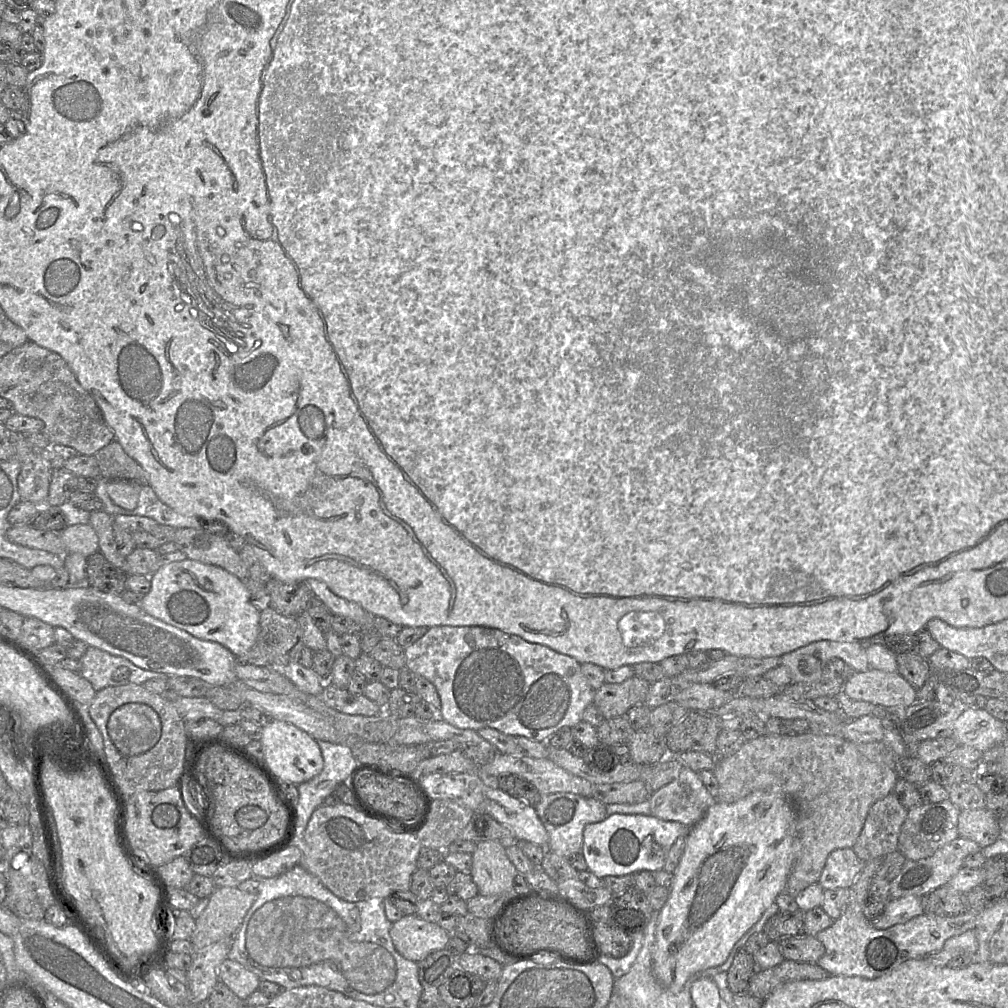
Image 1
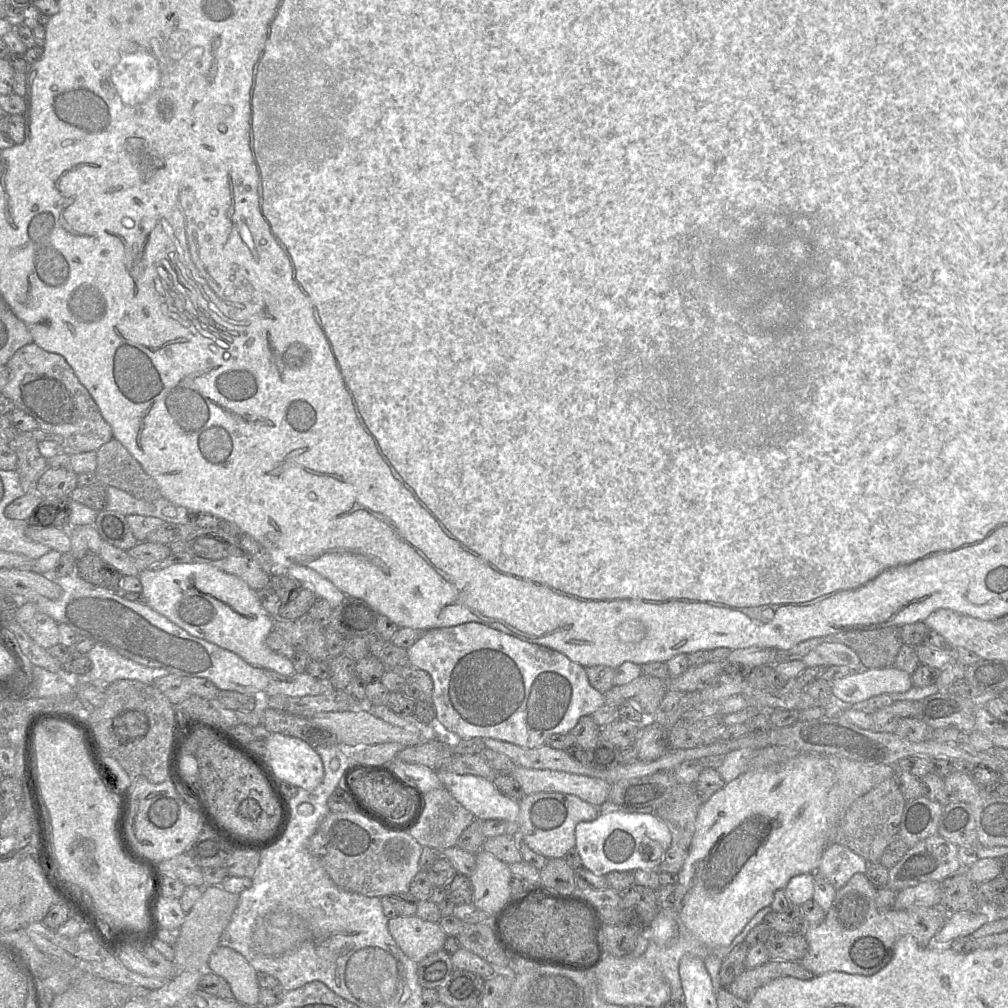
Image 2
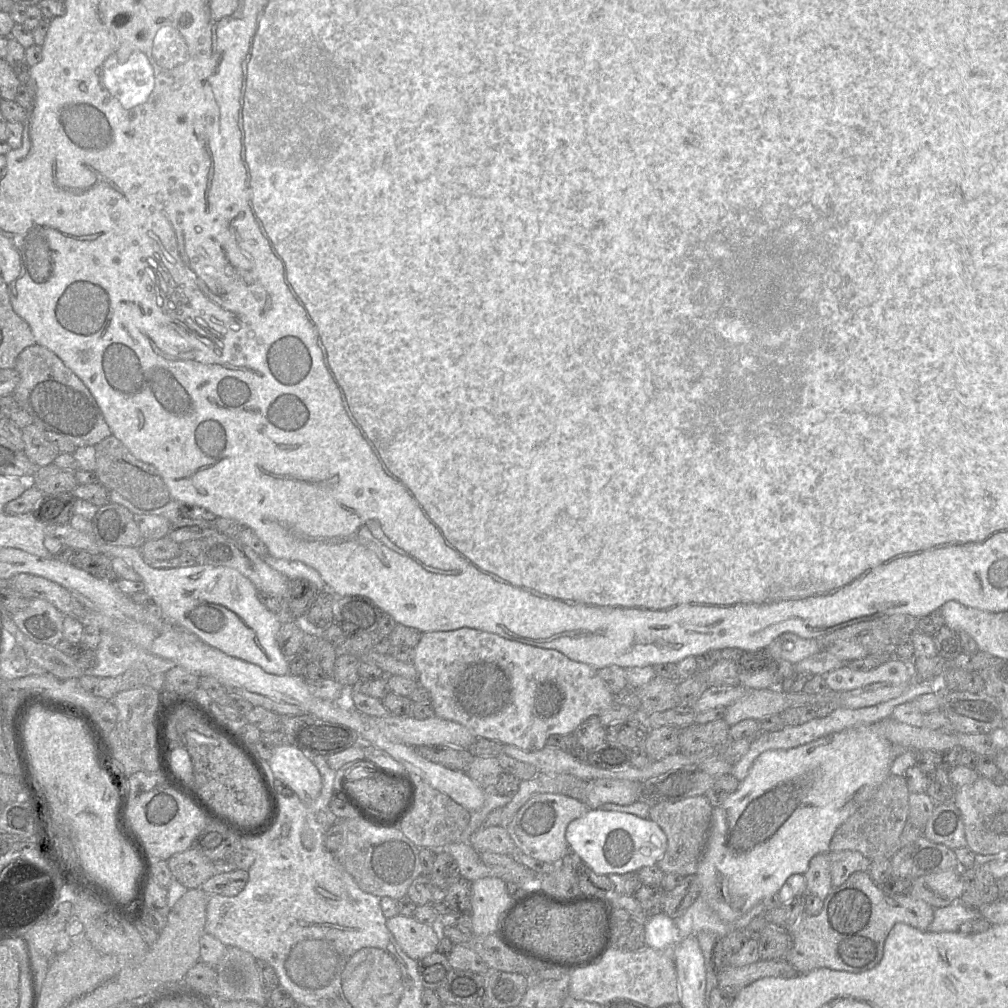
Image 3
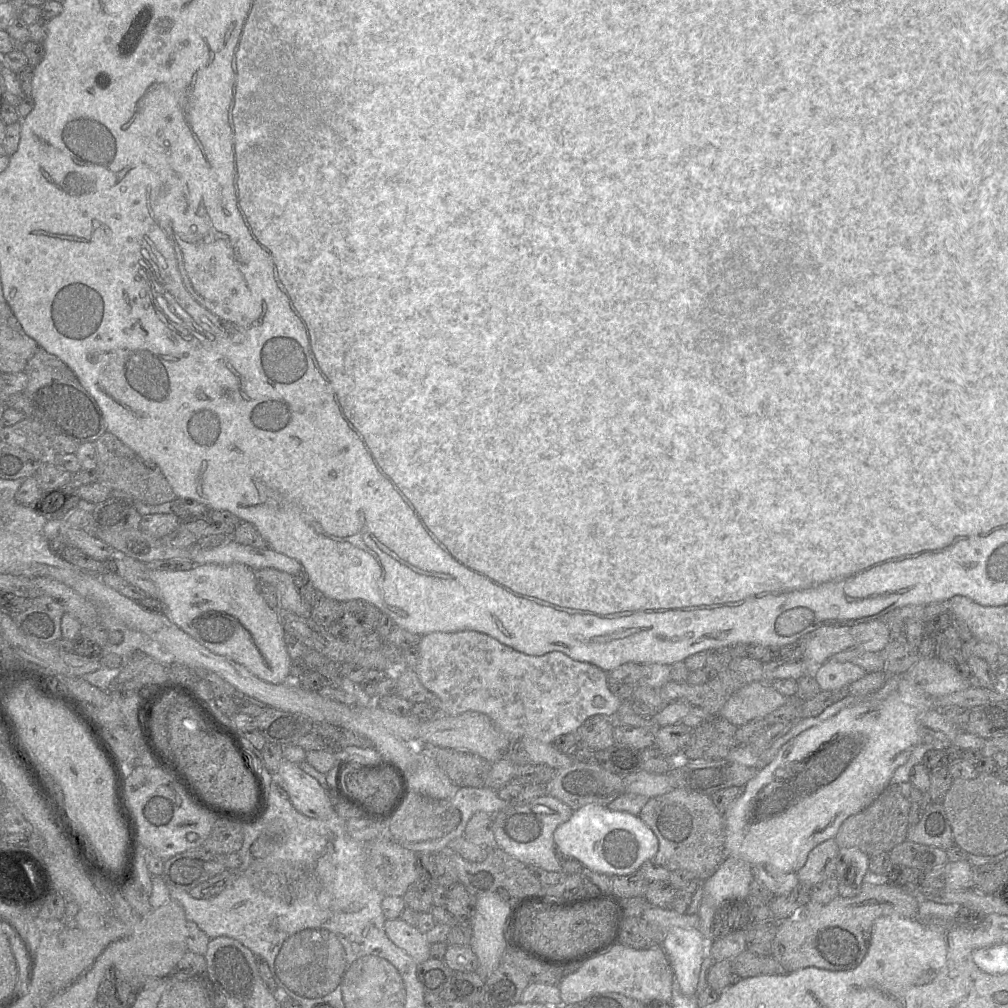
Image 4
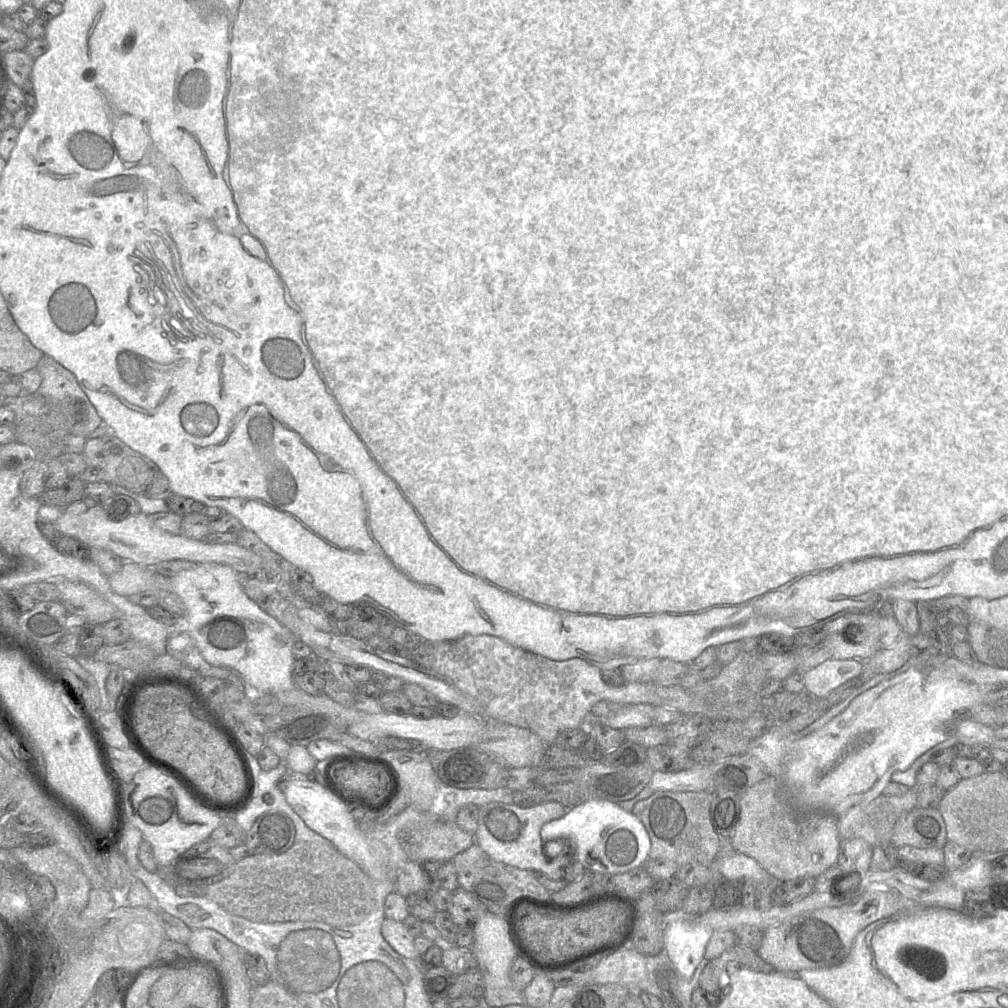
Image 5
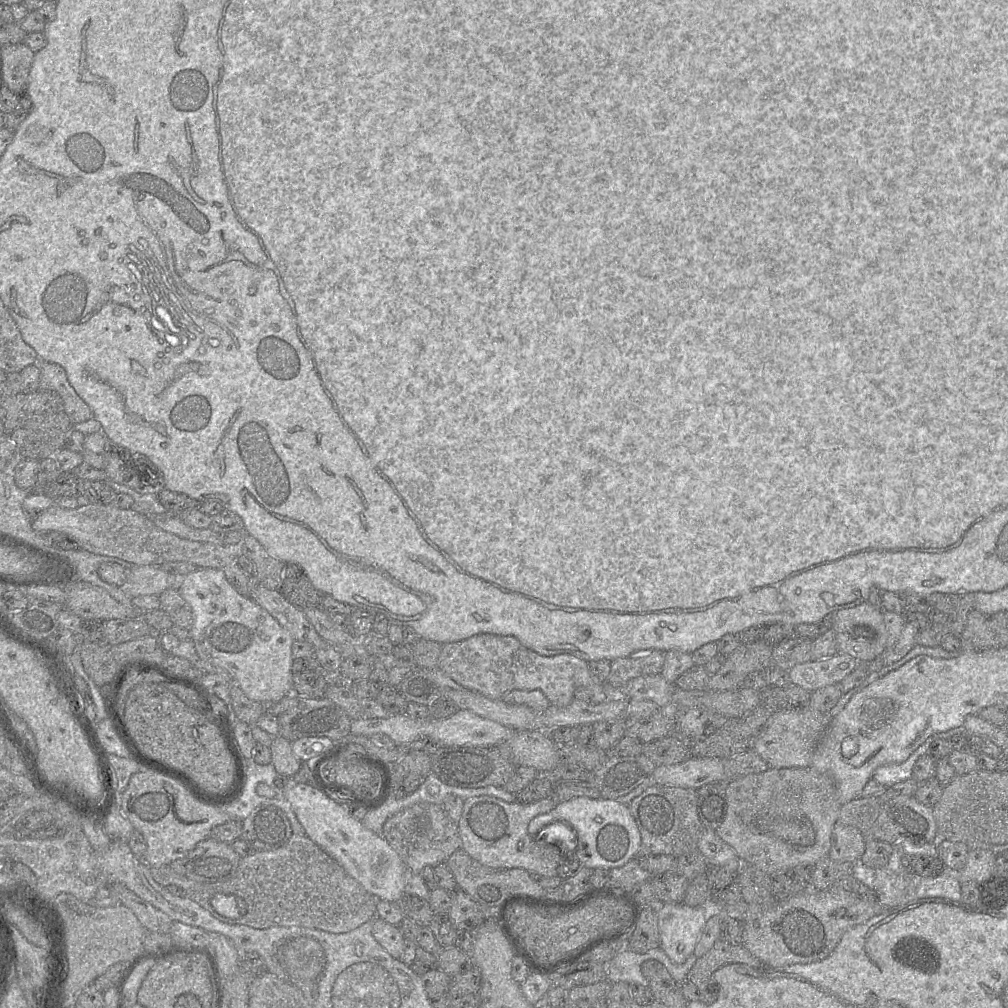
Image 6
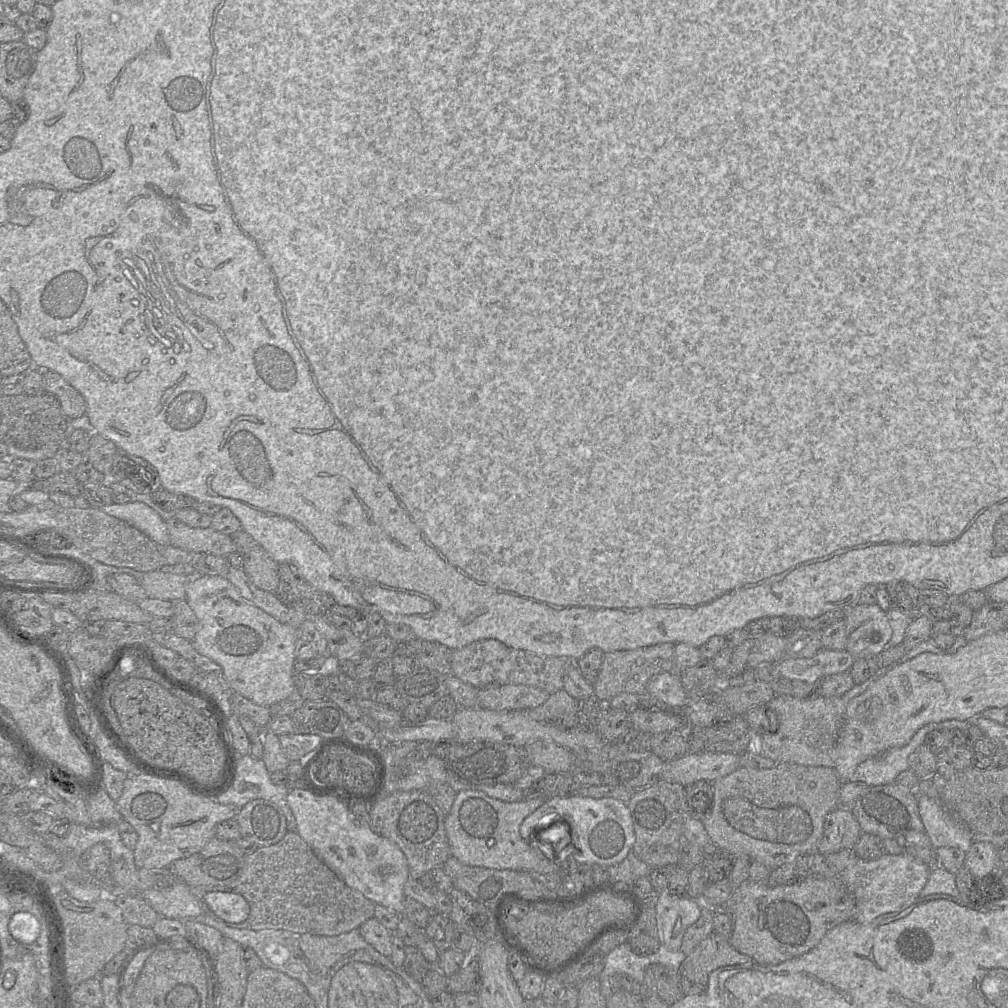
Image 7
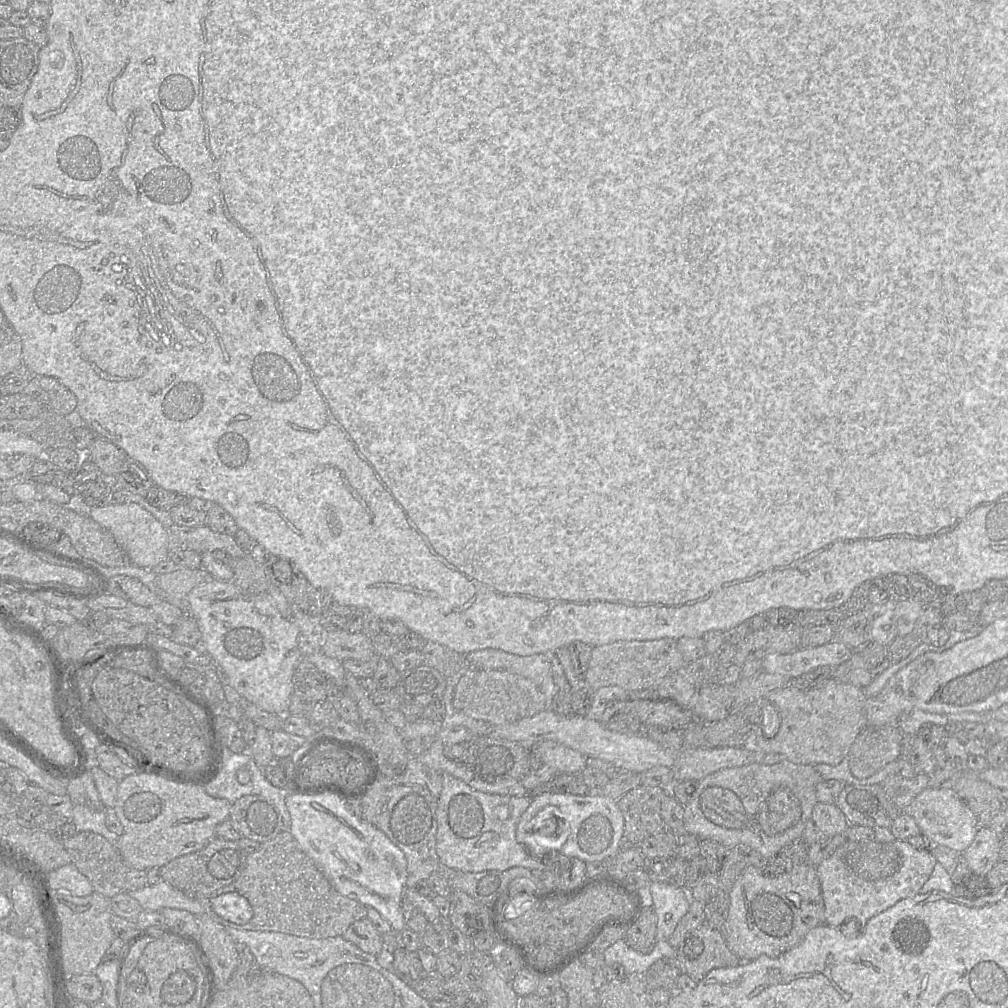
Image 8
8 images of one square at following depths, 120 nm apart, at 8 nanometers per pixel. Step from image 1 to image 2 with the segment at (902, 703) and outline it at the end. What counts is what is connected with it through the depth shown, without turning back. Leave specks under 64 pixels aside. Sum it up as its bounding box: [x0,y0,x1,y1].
[826,666,912,716]

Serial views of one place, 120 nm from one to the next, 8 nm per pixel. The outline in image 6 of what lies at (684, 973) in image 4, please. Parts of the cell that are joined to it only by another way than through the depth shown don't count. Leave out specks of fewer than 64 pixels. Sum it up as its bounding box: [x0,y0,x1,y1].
[657,904,709,964]

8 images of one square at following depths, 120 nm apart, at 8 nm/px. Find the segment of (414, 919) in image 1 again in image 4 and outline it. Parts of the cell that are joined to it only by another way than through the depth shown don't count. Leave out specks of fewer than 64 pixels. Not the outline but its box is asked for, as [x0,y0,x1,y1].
[385,918,431,965]

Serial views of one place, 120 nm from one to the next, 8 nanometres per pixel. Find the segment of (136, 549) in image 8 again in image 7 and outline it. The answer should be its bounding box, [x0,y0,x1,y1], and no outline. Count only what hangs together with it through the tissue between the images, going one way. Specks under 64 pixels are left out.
[99,503,169,545]

